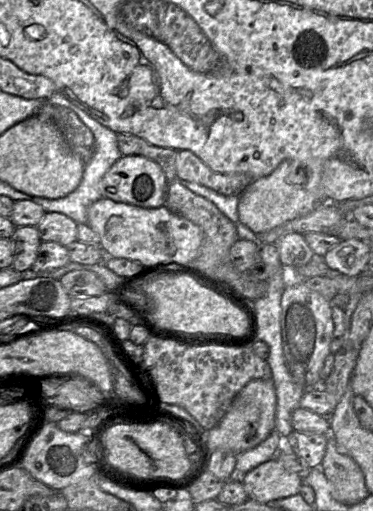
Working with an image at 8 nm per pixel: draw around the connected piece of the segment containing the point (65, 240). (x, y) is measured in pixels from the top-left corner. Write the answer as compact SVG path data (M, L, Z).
M45 212L36 226L41 241L57 242L66 246L77 241L77 223L59 212Z

